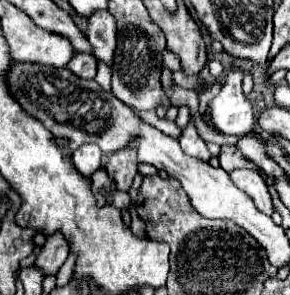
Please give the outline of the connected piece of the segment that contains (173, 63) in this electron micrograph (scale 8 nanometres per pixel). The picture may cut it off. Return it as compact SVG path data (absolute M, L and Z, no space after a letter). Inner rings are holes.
M167 48L164 50L164 53L162 53L161 59L162 70L165 69L166 67L172 69L172 71L179 71L182 69L177 55L172 54L172 52Z

